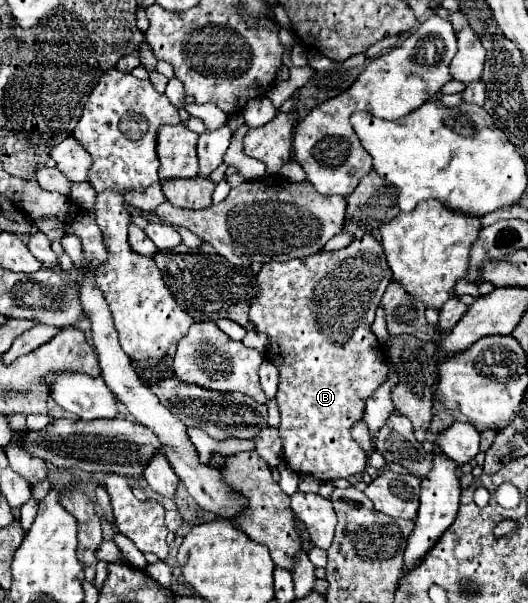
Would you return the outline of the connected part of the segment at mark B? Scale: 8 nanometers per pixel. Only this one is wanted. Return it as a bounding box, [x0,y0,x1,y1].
[250,234,392,482]

